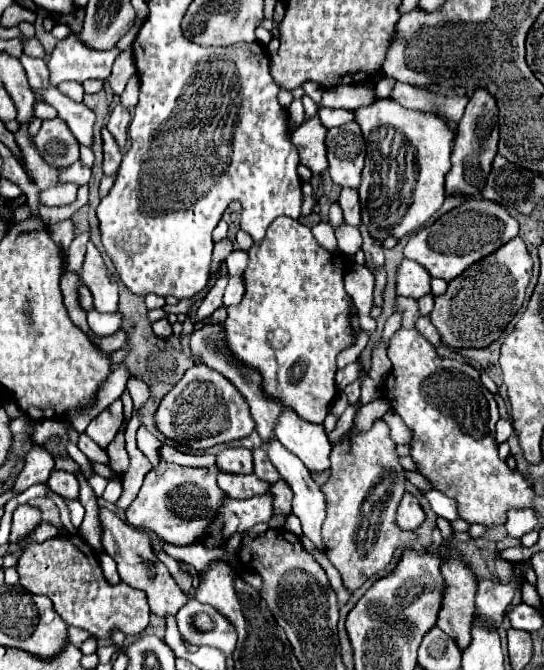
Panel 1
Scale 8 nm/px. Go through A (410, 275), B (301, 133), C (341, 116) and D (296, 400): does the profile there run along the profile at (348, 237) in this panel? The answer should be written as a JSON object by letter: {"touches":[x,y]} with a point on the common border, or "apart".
{"A":"apart","B":"apart","C":"apart","D":{"touches":[345,254]}}

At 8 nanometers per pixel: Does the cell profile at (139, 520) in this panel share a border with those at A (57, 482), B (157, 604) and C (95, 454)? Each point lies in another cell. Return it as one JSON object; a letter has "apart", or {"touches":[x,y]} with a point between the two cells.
{"A":"apart","B":{"touches":[133,526]},"C":"apart"}

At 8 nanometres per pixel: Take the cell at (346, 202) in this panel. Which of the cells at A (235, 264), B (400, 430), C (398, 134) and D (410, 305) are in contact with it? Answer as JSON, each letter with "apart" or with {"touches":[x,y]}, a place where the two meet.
{"A":"apart","B":"apart","C":{"touches":[360,205]},"D":"apart"}

